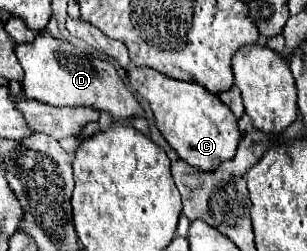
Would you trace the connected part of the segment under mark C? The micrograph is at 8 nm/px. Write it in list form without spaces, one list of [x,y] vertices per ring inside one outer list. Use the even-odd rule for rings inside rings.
[[[132,67],[128,81],[150,103],[158,131],[182,161],[202,171],[214,171],[222,161],[234,157],[240,141],[238,121],[218,95],[194,81],[170,79],[150,67]]]

